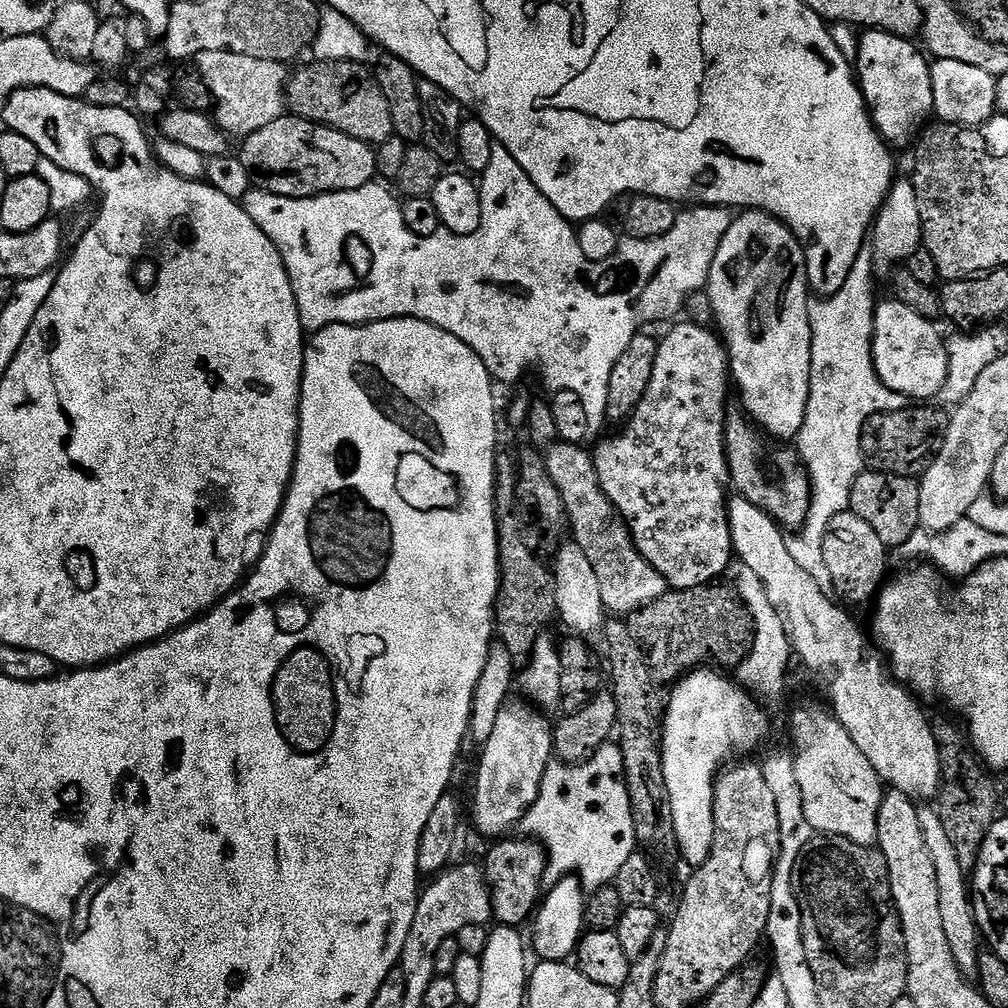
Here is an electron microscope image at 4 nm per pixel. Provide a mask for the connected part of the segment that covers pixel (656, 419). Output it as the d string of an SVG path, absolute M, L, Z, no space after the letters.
M675 324L671 325L673 328L665 334L664 340L662 336L659 341L660 349L654 362L654 374L650 378L650 386L646 390L642 402L638 402L638 406L621 427L625 428L617 436L602 441L592 452L592 461L598 474L598 482L606 494L606 498L610 498L610 502L614 502L614 506L620 511L620 516L627 522L628 529L632 531L632 541L636 543L636 548L642 554L642 558L646 558L646 562L650 562L650 566L654 566L654 570L658 570L658 574L662 574L662 578L666 578L669 589L672 590L700 587L703 584L713 583L717 578L723 577L720 576L723 572L725 575L729 571L734 560L732 535L730 534L730 522L728 521L730 496L729 493L724 493L724 487L727 489L730 484L728 455L724 449L724 422L726 409L729 407L729 405L727 406L728 384L730 388L728 349L723 339L711 327L708 329L703 328L700 324Z

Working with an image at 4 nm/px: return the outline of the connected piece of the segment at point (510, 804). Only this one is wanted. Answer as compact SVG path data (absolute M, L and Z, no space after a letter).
M509 698L498 710L493 733L481 749L471 823L484 838L501 837L510 826L515 827L519 823L527 808L536 800L542 774L554 756L553 723L549 723L531 703L520 700Z

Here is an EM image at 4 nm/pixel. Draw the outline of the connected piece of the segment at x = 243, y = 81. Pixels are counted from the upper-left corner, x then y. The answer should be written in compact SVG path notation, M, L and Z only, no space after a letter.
M204 52L195 57L194 64L212 91L216 124L228 137L249 136L254 130L262 130L262 126L270 126L270 122L285 115L286 85L290 79L285 65L233 52Z

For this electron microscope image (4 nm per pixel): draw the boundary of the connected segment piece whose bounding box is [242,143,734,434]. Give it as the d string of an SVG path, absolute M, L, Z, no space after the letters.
M493 143L490 150L490 166L486 166L486 170L479 177L482 222L478 230L469 236L441 234L430 238L418 238L418 234L410 234L410 230L406 230L406 222L402 222L401 201L395 200L386 189L376 187L369 186L349 192L326 192L323 196L308 196L305 200L286 198L278 194L270 194L261 188L252 188L242 197L246 214L250 214L254 222L258 222L262 234L266 234L266 238L270 238L270 242L274 242L274 246L282 254L288 277L294 286L294 298L298 302L298 318L302 318L305 333L315 334L335 324L373 324L379 320L393 320L403 316L436 324L442 330L446 330L446 334L454 334L454 338L466 342L466 346L470 346L470 350L474 350L474 354L482 358L482 366L486 366L493 381L500 383L501 380L504 384L516 384L531 368L537 368L541 378L544 379L545 386L550 390L549 393L578 394L578 398L582 398L582 406L586 409L586 419L590 422L592 434L598 434L603 430L604 424L606 425L606 397L610 394L610 374L614 374L614 366L618 363L618 358L622 358L626 346L630 346L630 338L634 338L637 332L645 327L644 323L647 320L652 324L658 323L659 320L671 321L673 319L671 316L683 306L684 299L691 292L696 292L699 288L700 291L707 289L710 266L714 266L714 254L718 246L722 246L722 238L726 238L726 230L730 230L734 219L734 212L731 208L688 206L677 215L676 225L666 230L662 238L621 239L610 258L602 262L594 262L586 258L586 254L582 254L582 246L578 246L577 229L573 221L558 214L558 210L554 210L550 198L546 198L542 190L538 190L538 186L530 182L526 170L522 170L522 166L514 162L514 158L501 144Z

